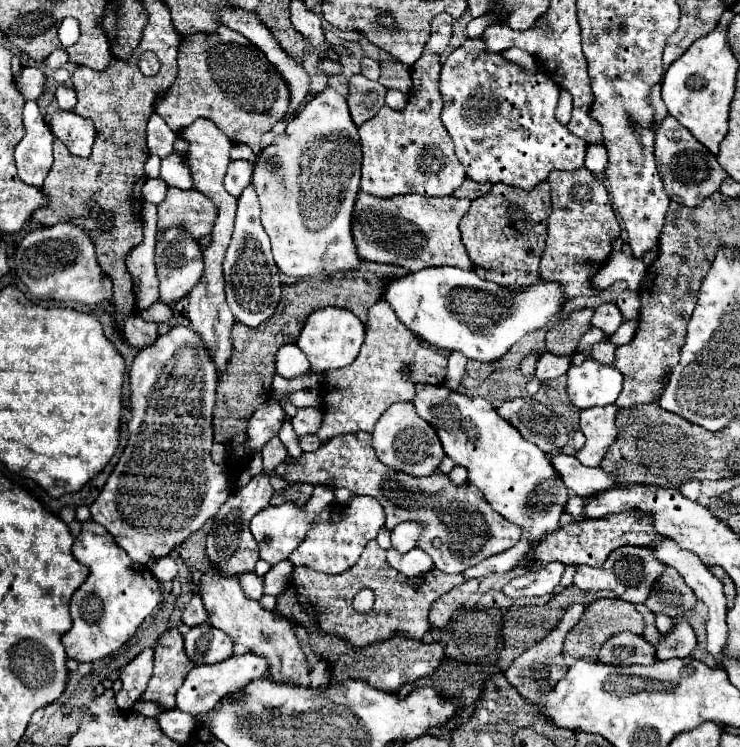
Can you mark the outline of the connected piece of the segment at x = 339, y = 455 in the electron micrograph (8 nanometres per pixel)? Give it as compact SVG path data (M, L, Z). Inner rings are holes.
M369 432L335 436L319 450L303 452L299 458L287 456L285 462L289 464L289 470L279 478L287 484L307 482L313 486L321 484L329 488L349 488L353 494L367 494L377 498L387 514L387 530L393 530L401 522L421 524L423 532L417 540L417 548L427 552L433 558L435 568L445 574L461 574L481 560L509 550L523 534L519 526L497 514L481 490L477 490L477 486L471 482L457 486L443 472L415 478L381 464L371 446Z

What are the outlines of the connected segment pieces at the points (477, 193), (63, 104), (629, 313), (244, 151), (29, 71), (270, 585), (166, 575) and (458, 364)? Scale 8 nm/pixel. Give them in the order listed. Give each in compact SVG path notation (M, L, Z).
M465 178L465 180L463 180L463 184L459 186L459 190L455 190L455 192L453 192L453 196L475 200L475 198L485 196L489 190L491 190L491 184L479 184L479 182L473 182L471 178Z
M59 86L55 92L55 98L57 98L59 110L73 110L77 104L77 94L69 86Z
M625 290L619 294L619 300L617 300L617 306L623 314L623 318L637 318L639 316L639 294L637 292L631 292L631 290Z
M233 144L231 160L249 160L249 164L255 164L257 156L251 152L251 148L247 144Z
M39 66L23 68L23 74L17 82L17 88L25 98L37 100L45 92L45 72Z
M283 560L279 564L275 564L271 568L269 574L265 574L265 594L273 594L273 596L279 596L283 594L287 588L295 586L293 582L293 564L289 560Z
M165 556L165 558L157 560L157 562L151 562L147 568L153 572L153 576L159 582L169 582L169 580L173 580L177 576L177 564L175 564L175 560L171 556Z
M451 352L451 356L449 356L449 366L447 366L445 386L449 386L451 390L459 390L461 376L463 376L463 372L465 372L465 364L467 364L467 358L465 358L463 354Z

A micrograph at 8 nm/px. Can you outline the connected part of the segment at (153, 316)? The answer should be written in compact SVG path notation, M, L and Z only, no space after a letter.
M155 302L149 310L141 310L139 316L145 318L147 322L167 322L173 316L173 312L171 312L171 308L167 304Z

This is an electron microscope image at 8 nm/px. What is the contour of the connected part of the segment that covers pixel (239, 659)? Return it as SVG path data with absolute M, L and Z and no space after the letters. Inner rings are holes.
M245 654L245 656L231 656L219 664L211 664L211 666L195 666L183 686L177 690L177 710L181 712L189 712L193 716L197 714L205 714L209 712L225 694L237 692L241 690L241 686L245 686L247 682L255 680L255 678L263 678L267 674L267 660L263 656L257 654Z

